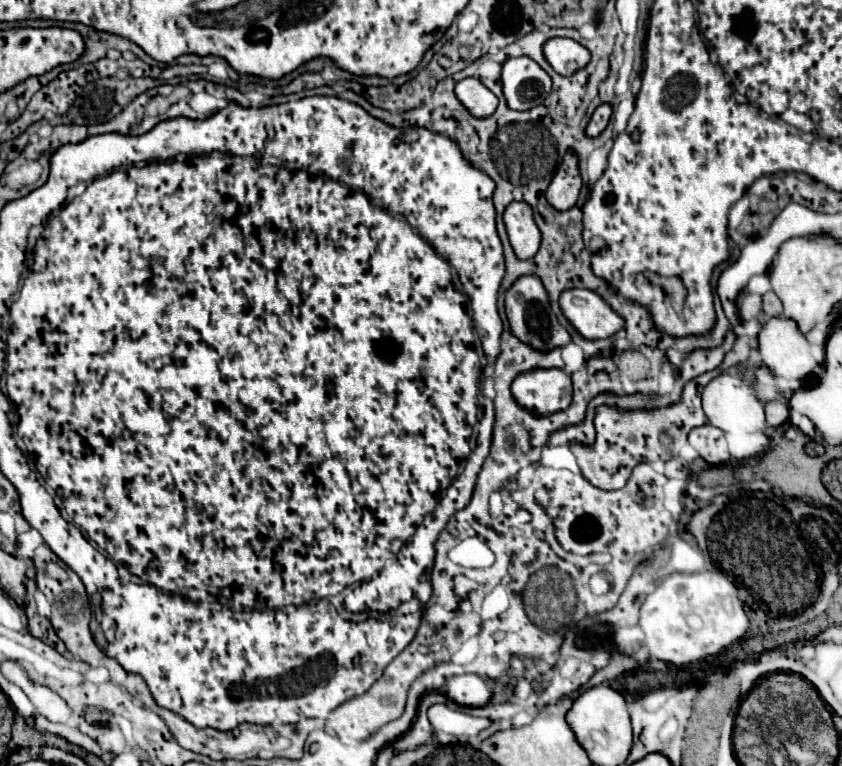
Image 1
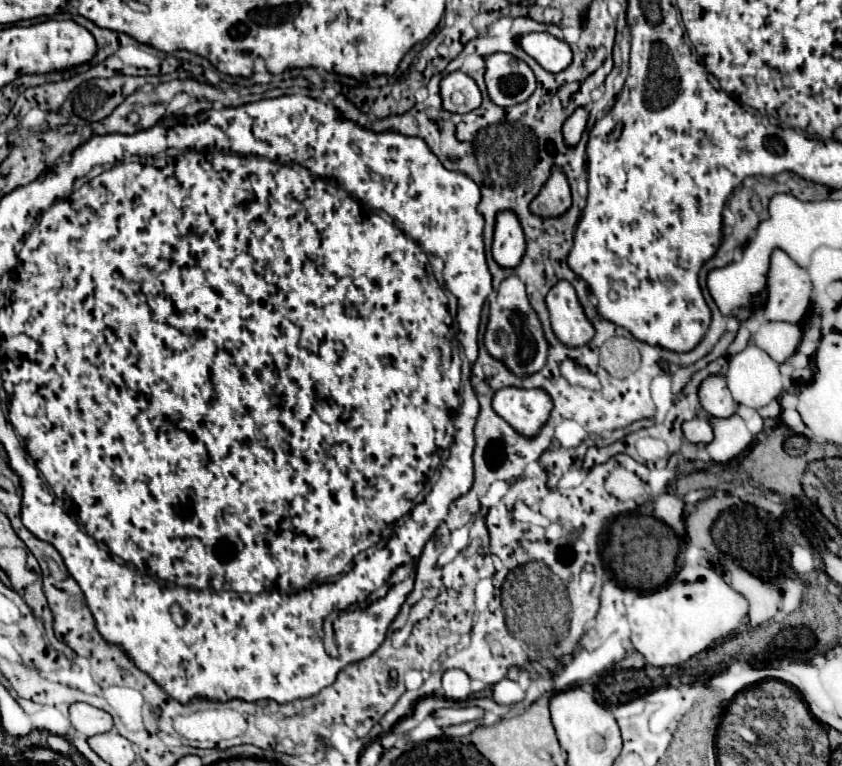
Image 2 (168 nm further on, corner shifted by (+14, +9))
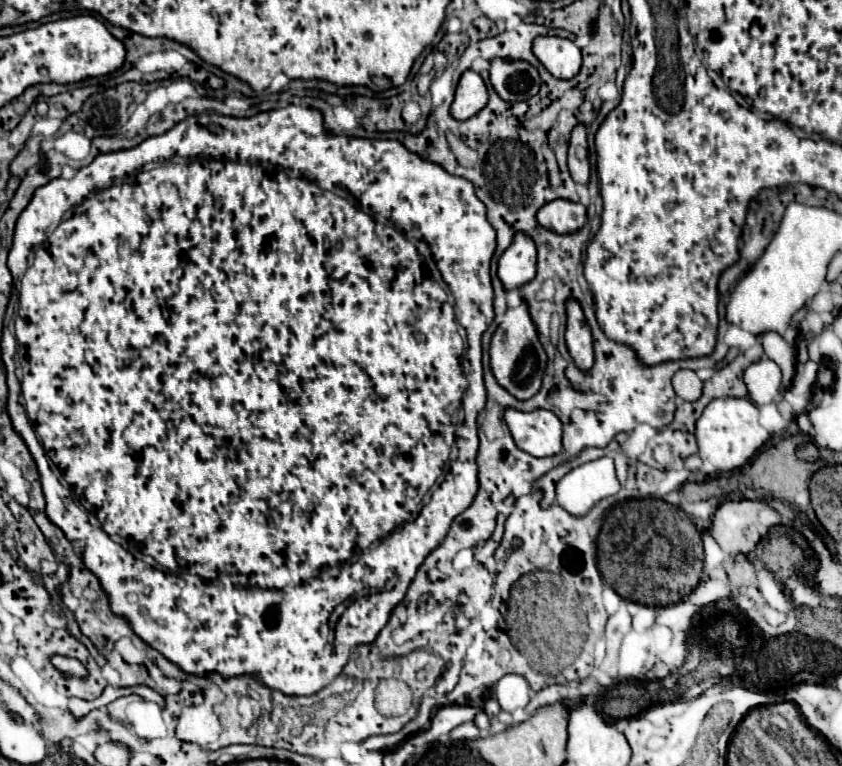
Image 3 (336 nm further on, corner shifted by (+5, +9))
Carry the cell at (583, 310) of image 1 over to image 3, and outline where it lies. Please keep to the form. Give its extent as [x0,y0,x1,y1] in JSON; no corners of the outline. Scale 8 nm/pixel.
[565,299,593,371]

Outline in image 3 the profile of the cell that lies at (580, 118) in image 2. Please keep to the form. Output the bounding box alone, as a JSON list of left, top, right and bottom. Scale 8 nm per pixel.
[569,123,589,183]

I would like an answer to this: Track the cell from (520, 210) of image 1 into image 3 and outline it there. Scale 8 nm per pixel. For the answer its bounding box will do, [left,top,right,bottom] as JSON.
[497,231,537,291]

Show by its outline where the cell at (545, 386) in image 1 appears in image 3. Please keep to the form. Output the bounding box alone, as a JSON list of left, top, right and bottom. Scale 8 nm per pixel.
[505,409,563,457]

